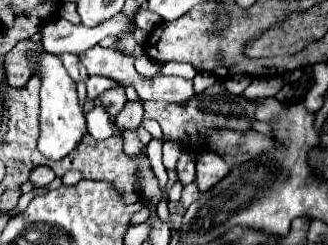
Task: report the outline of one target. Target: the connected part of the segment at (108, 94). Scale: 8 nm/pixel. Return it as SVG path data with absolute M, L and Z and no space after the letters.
M106 89L104 93L100 93L100 95L94 97L94 99L88 99L88 97L86 97L82 109L88 113L88 111L92 111L96 105L102 105L102 107L106 109L106 113L110 115L112 125L120 131L118 135L124 139L124 135L128 133L128 129L118 127L118 125L116 125L116 117L118 117L118 113L122 111L122 107L124 107L126 101L128 101L128 99L126 99L126 95L124 95L124 89Z

